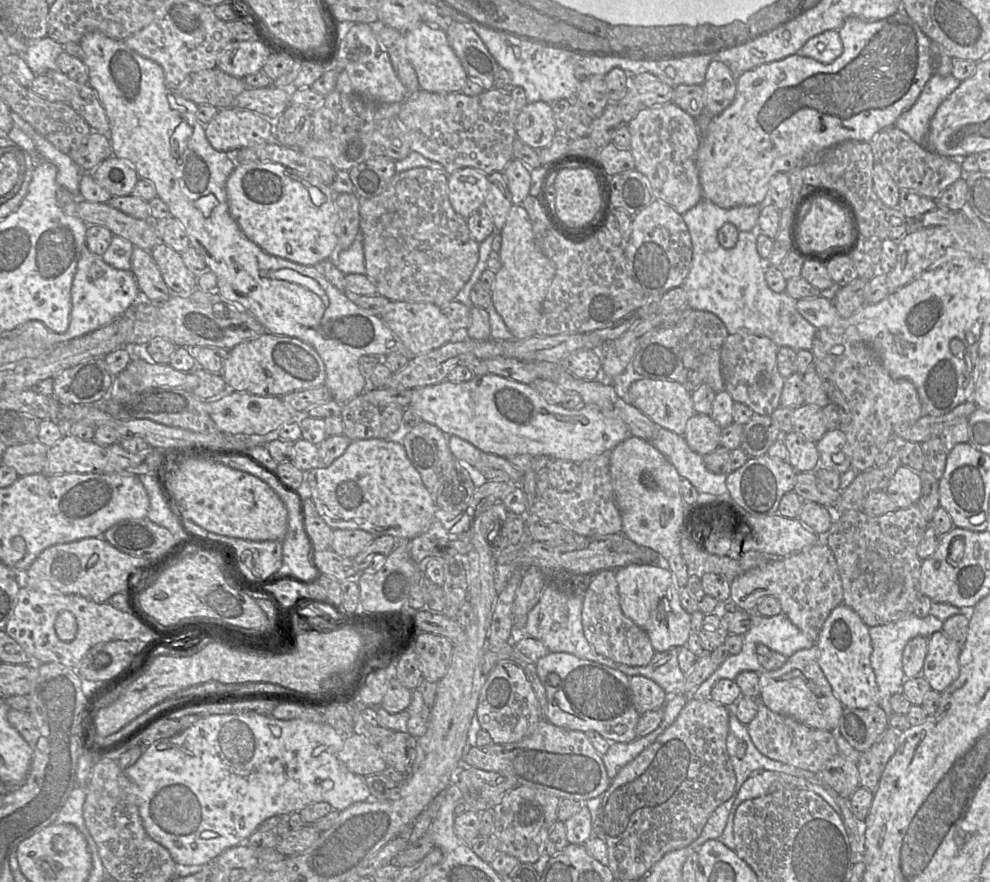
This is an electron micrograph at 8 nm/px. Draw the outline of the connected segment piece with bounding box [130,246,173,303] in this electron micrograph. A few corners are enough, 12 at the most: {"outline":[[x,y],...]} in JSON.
{"outline":[[134,246],[130,270],[142,299],[173,295],[150,251]]}

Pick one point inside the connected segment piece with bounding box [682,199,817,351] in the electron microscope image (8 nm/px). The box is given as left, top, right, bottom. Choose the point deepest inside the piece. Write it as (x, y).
(730, 283)

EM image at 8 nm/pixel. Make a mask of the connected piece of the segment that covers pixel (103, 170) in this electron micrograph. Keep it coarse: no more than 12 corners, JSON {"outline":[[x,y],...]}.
{"outline":[[113,155],[91,174],[112,196],[131,195],[139,179]]}

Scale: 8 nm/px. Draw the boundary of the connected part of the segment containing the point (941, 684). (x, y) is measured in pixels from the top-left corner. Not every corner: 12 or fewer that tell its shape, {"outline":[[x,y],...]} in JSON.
{"outline":[[942,631],[928,638],[922,675],[942,693],[958,678],[961,648]]}

